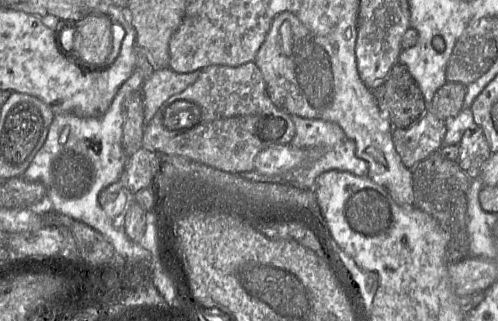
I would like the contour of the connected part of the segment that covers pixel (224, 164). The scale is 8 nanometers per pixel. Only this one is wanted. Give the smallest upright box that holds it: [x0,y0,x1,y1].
[142,61,295,173]

